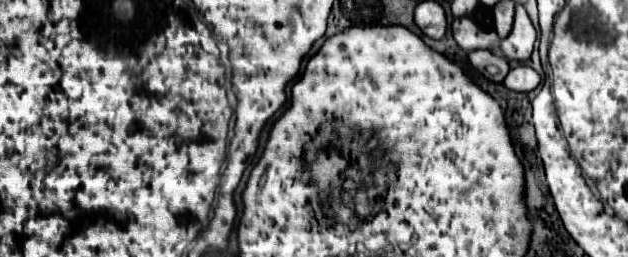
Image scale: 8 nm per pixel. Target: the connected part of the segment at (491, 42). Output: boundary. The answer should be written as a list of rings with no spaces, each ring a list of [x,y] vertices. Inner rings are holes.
[[[455,18],[453,20],[453,38],[465,50],[495,50],[499,44],[497,32],[481,30],[471,18]]]

